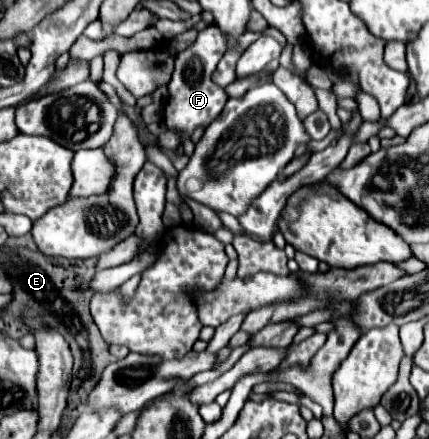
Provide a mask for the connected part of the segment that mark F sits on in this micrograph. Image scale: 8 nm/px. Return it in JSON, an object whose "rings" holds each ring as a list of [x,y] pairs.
{"rings":[[[210,25],[204,31],[200,31],[196,41],[190,47],[186,47],[182,53],[178,53],[176,69],[174,69],[172,81],[168,85],[170,97],[164,103],[164,121],[174,131],[186,129],[192,133],[198,125],[204,125],[204,123],[210,125],[224,109],[228,95],[222,87],[214,85],[210,79],[210,75],[214,73],[214,69],[224,53],[226,53],[226,37],[222,37],[222,31],[216,25]]]}

